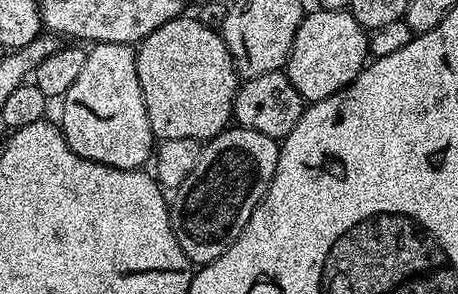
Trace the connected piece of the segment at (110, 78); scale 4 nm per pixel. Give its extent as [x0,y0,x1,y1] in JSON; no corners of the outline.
[58,43,154,171]

